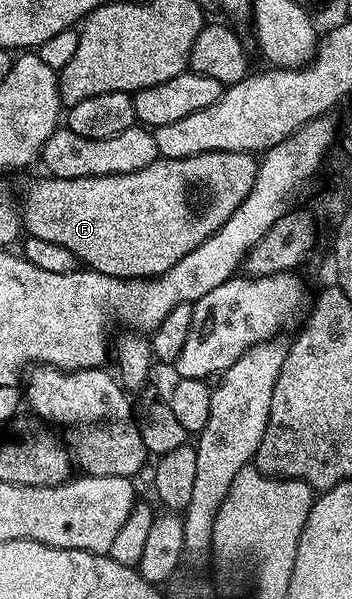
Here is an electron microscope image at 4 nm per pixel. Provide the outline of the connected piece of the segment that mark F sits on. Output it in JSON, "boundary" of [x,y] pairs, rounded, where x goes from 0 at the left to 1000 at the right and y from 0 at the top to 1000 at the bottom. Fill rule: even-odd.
{"boundary":[[[591,254],[531,264],[452,262],[420,280],[361,290],[259,297],[108,297],[57,334],[57,371],[88,397],[148,401],[193,414],[236,446],[321,464],[435,464],[489,447],[545,414],[568,414],[693,341],[733,292],[736,265],[719,255]]]}

